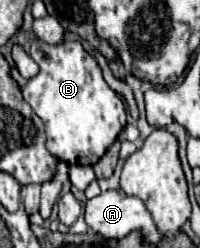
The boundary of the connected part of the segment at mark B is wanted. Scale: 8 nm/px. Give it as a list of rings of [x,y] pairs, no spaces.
[[[40,39],[32,41],[30,57],[40,65],[40,73],[22,87],[22,95],[46,125],[46,139],[50,153],[68,165],[98,163],[98,159],[106,153],[106,149],[116,141],[116,137],[124,129],[126,109],[120,97],[104,81],[96,59],[90,53],[86,53],[86,49],[78,41],[62,41],[60,45],[48,45]]]

